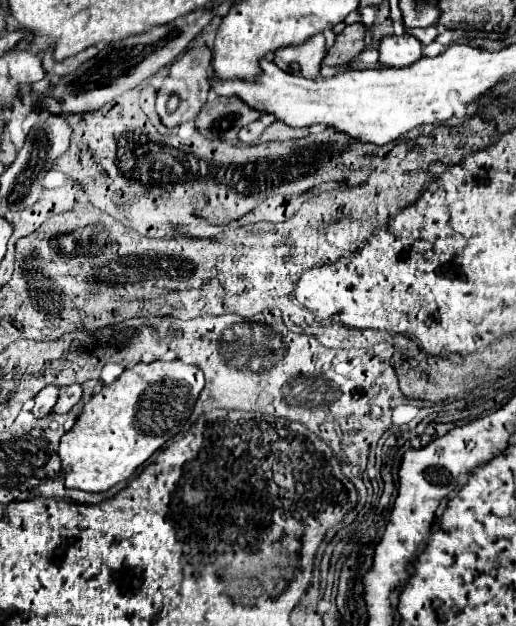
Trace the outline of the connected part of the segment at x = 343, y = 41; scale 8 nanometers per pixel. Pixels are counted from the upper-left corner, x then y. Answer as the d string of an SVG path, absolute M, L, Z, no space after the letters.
M346 25L346 29L336 37L334 47L326 53L324 65L348 65L364 49L364 25Z

